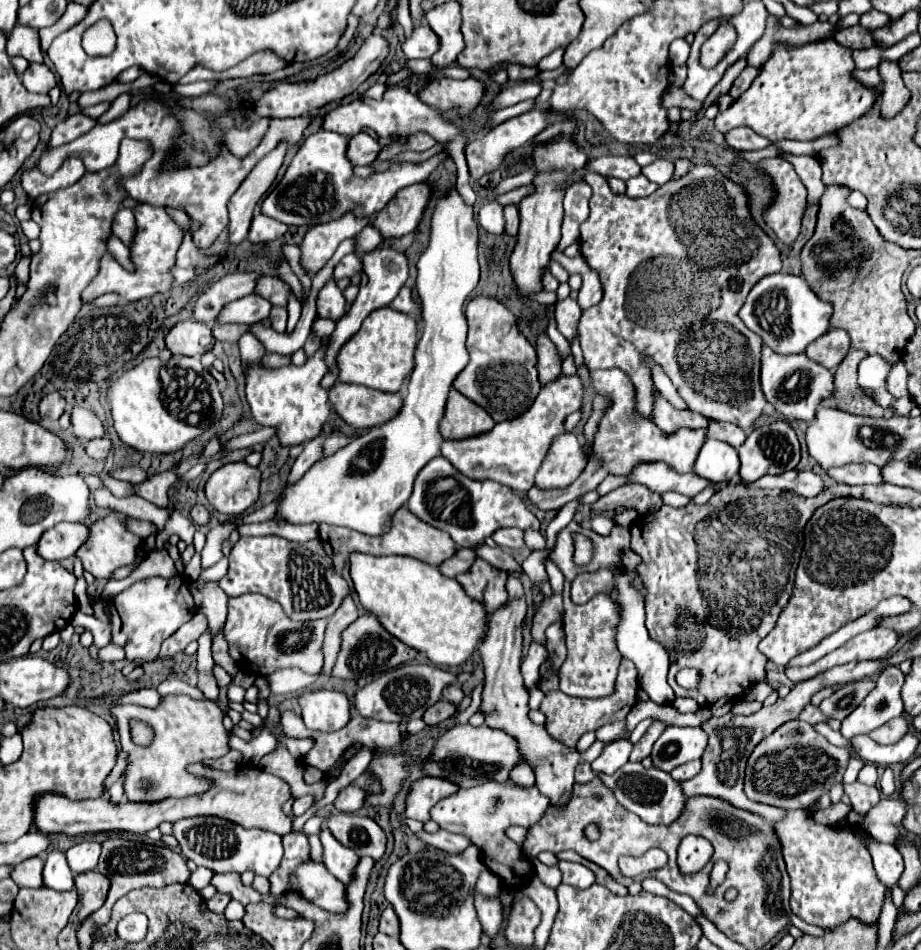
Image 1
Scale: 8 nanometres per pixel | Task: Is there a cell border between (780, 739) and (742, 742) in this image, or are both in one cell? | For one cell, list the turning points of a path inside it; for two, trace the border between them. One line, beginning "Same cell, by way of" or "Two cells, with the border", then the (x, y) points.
Two cells, with the border (786, 811), (784, 808), (751, 802), (744, 793), (743, 784), (748, 757), (752, 754), (753, 748), (764, 737), (771, 735), (780, 725), (798, 718)

